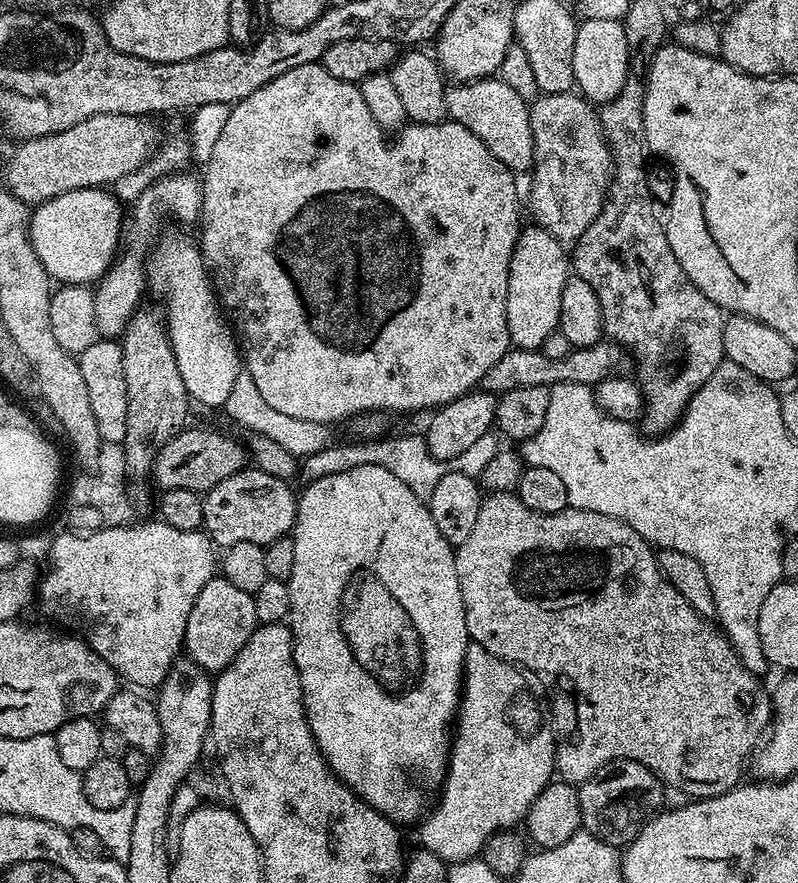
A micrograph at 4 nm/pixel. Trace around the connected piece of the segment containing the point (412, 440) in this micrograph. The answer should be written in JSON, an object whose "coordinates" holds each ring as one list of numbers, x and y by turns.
{"coordinates":[[423,435,391,436,369,442,356,442,360,444,333,442,318,454,303,457,300,460,299,483,301,485,313,484,318,478,326,478,326,474,342,474,342,470,354,470,354,466,382,466,390,470,394,478,402,478,402,482,406,482,406,486,414,490,418,499,427,502,430,494,434,494,434,486,438,486,438,478,444,476,445,461,434,458,434,454,430,454]]}

